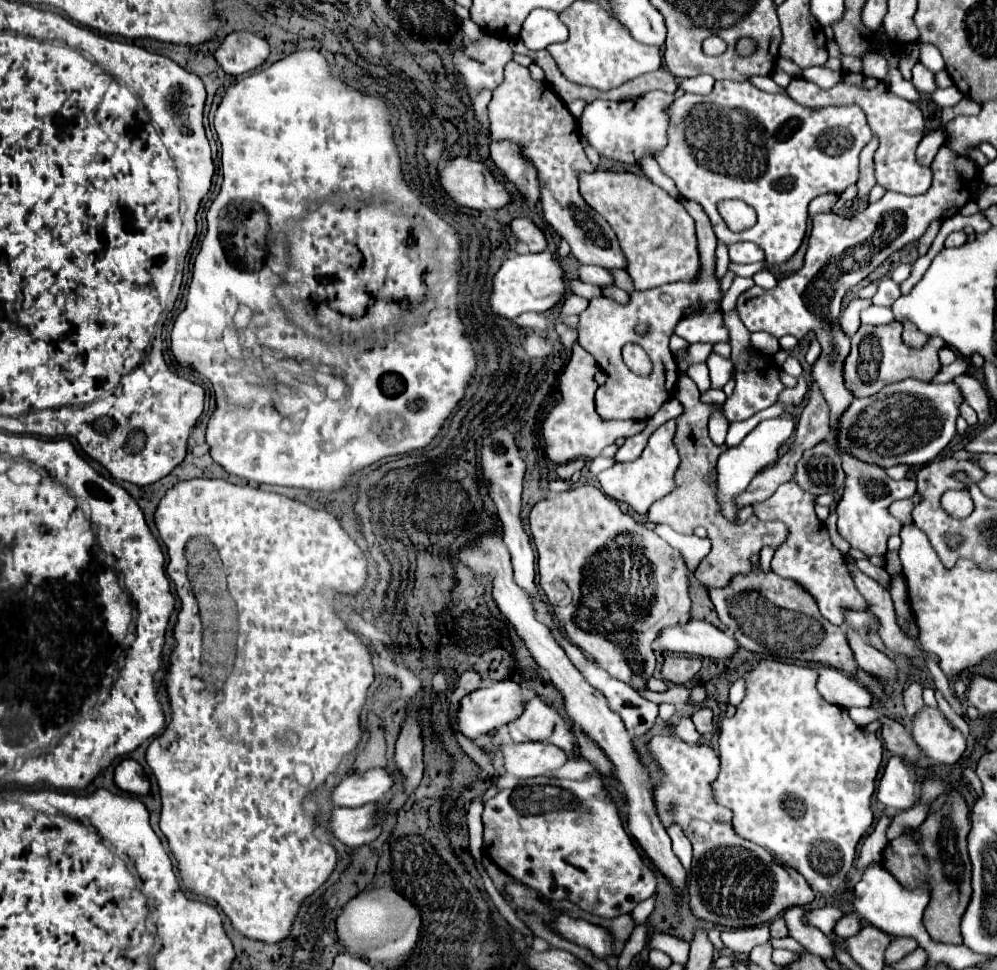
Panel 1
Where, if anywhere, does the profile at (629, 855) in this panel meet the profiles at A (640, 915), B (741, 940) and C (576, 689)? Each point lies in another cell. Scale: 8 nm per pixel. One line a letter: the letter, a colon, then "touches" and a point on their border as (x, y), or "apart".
A: touches (641, 901)
B: apart
C: touches (650, 861)

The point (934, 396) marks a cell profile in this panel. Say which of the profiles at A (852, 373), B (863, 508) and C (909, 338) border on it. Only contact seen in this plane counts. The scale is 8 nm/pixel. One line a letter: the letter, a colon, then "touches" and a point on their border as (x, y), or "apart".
A: touches (894, 382)
B: touches (861, 459)
C: apart

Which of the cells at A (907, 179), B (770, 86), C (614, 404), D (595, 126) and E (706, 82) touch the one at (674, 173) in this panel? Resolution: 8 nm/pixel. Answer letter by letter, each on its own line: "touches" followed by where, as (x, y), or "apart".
A: touches (835, 105)
B: touches (764, 90)
C: touches (705, 214)
D: touches (668, 127)
E: touches (702, 94)

